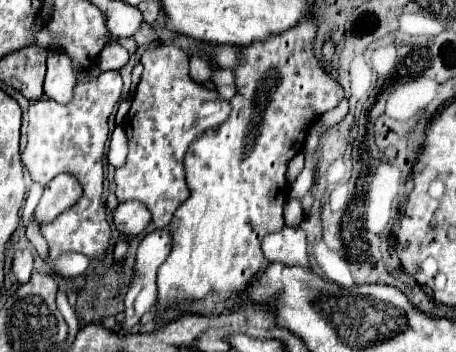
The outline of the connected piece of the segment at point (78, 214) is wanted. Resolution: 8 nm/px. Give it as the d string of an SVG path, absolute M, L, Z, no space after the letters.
M102 71L98 77L84 73L76 87L74 87L74 97L70 103L60 105L50 99L36 99L30 103L28 109L28 143L26 149L22 151L22 165L30 173L32 180L45 187L47 180L53 179L54 175L68 173L76 177L76 181L82 185L82 197L60 213L52 223L42 225L42 235L50 245L50 261L60 257L62 253L84 253L86 257L98 257L104 253L110 245L110 227L106 221L106 205L102 201L102 181L104 181L104 143L108 137L108 117L114 111L114 107L120 101L120 91L122 91L122 77L120 71Z

